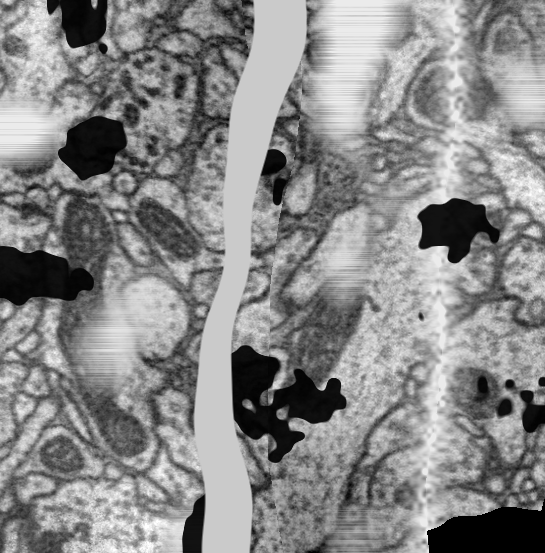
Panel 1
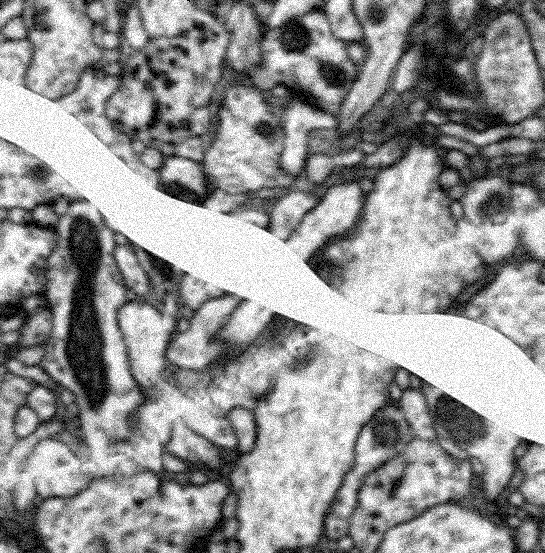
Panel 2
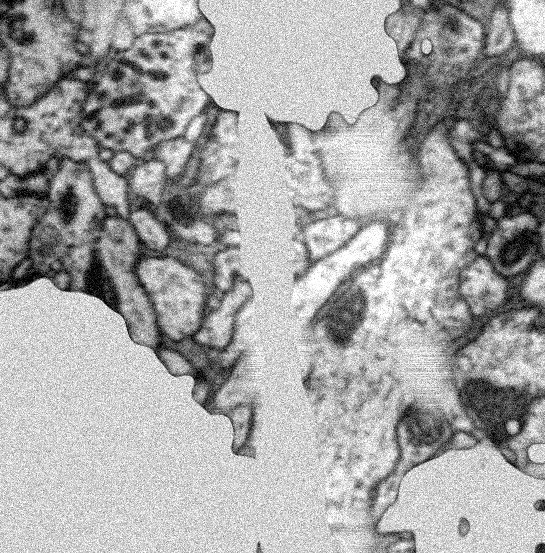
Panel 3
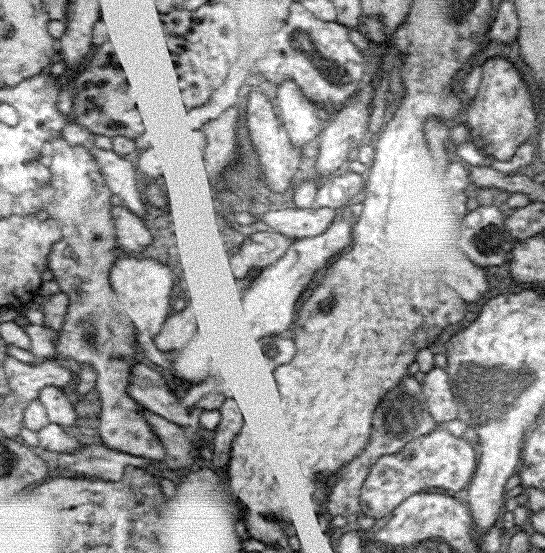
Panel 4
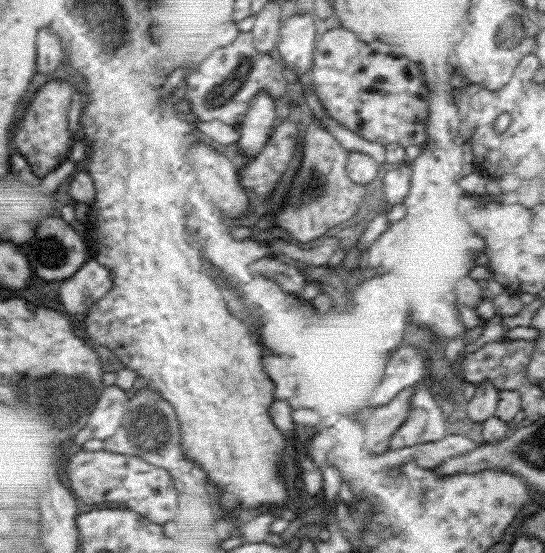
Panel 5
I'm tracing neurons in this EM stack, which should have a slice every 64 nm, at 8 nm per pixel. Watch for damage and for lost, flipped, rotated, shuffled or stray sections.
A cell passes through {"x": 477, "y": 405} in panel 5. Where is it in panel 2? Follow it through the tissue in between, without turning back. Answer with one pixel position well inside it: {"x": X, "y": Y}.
{"x": 42, "y": 400}

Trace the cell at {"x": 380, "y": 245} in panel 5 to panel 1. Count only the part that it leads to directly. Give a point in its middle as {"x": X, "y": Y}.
{"x": 139, "y": 251}

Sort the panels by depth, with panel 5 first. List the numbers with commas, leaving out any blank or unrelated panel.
5, 4, 3, 2, 1

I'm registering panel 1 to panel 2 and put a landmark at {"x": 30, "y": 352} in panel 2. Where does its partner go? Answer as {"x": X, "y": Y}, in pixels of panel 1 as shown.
{"x": 23, "y": 341}

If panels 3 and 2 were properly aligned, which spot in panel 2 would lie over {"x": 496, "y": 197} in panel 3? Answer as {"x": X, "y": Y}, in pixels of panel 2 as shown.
{"x": 464, "y": 165}

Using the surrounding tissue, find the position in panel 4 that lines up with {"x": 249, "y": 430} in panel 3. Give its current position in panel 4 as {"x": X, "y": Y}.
{"x": 239, "y": 423}

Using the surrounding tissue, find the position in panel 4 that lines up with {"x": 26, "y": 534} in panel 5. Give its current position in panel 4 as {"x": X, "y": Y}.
{"x": 515, "y": 523}

